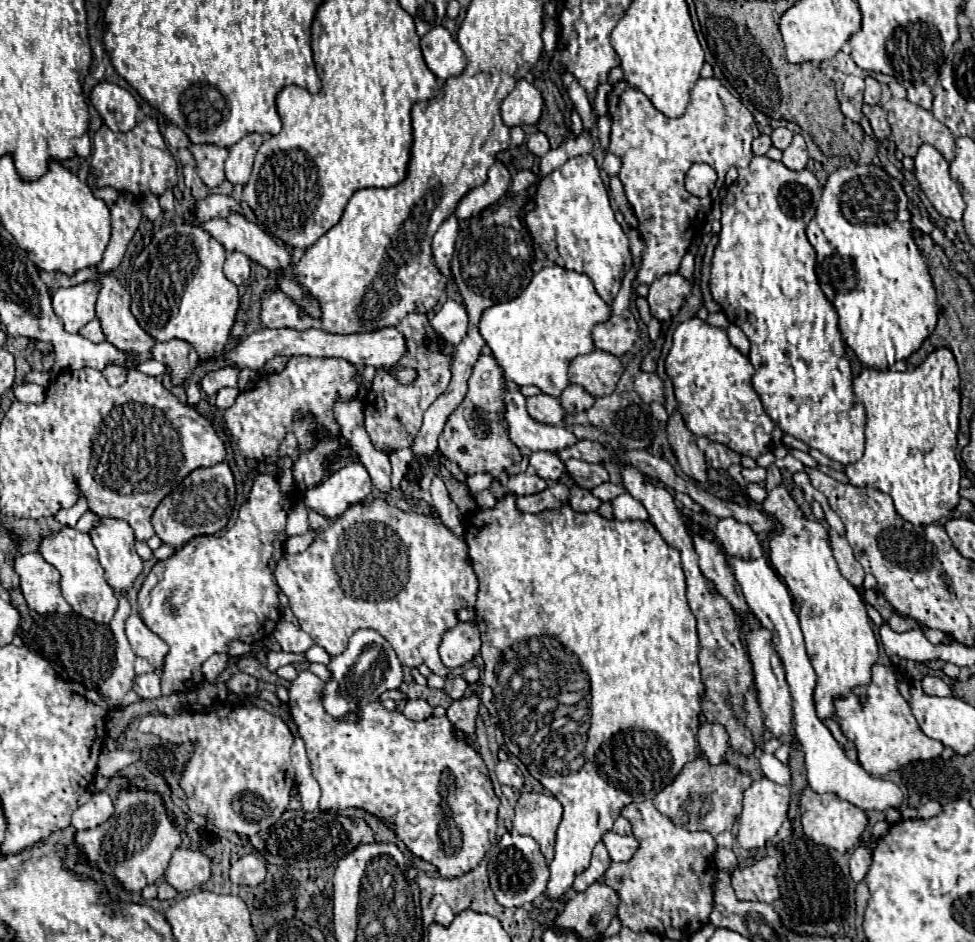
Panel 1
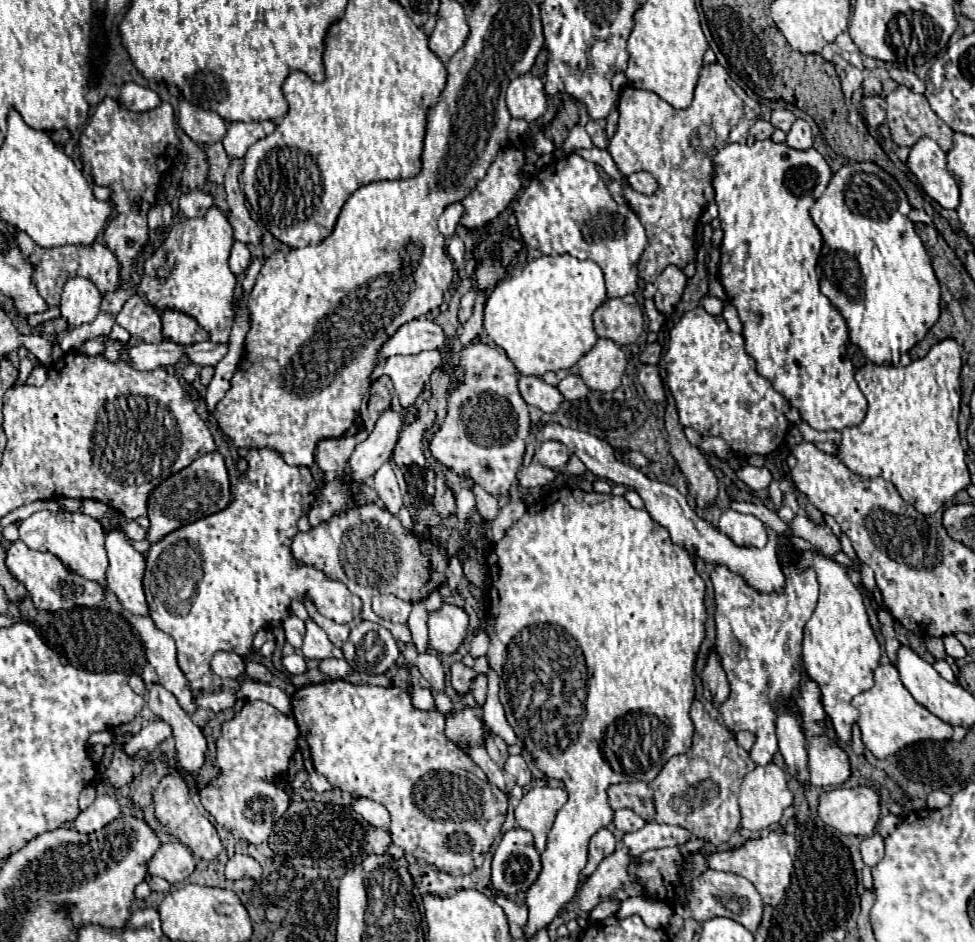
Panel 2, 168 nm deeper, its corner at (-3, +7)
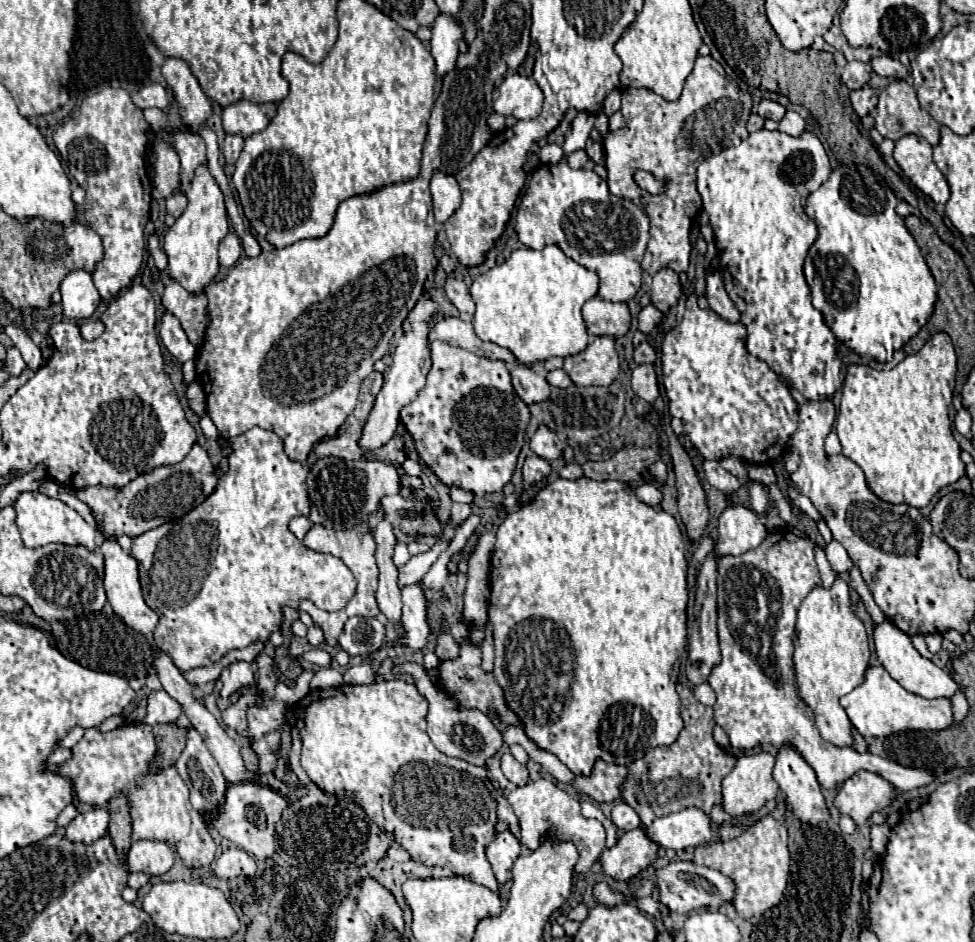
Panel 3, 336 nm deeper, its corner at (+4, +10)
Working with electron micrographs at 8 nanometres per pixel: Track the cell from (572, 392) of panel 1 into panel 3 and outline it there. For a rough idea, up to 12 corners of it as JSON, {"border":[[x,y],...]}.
{"border":[[564,369],[550,371],[546,375],[552,387],[568,389],[572,379]]}

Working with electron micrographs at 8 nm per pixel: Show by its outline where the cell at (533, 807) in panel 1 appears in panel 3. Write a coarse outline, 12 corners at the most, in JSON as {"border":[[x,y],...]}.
{"border":[[552,781],[516,787],[508,801],[520,843],[540,835],[572,841],[586,873],[606,847],[600,821]]}

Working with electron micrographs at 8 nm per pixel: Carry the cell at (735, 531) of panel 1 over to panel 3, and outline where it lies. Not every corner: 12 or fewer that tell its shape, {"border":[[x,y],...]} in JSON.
{"border":[[728,505],[718,517],[718,555],[756,549],[768,531],[758,515]]}

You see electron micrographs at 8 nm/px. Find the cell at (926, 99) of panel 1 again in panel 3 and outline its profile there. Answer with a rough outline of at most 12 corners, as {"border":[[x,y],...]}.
{"border":[[888,55],[872,59],[882,77],[906,79],[908,69]]}

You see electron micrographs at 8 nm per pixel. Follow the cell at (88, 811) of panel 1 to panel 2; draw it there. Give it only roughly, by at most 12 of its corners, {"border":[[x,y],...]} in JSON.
{"border":[[99,796],[79,812],[73,828],[79,834],[101,830],[119,818],[119,804]]}

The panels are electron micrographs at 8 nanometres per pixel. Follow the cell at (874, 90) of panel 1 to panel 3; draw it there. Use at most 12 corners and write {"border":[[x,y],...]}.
{"border":[[852,61],[840,79],[848,89],[862,89],[870,75],[864,63]]}

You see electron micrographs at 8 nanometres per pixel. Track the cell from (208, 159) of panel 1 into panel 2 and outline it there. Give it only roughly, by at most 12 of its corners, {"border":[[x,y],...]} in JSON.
{"border":[[179,94],[179,126],[201,144],[219,142],[227,122]]}

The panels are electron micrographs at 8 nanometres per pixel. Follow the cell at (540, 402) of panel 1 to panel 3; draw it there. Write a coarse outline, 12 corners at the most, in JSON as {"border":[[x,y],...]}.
{"border":[[532,367],[512,369],[512,385],[526,403],[550,397],[546,377]]}

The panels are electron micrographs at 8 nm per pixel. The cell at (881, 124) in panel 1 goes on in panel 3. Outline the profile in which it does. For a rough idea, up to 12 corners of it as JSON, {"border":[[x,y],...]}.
{"border":[[872,87],[852,91],[850,101],[858,117],[866,117],[878,105]]}

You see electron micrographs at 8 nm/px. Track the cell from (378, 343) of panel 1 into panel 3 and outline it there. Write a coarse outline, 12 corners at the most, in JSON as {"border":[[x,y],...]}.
{"border":[[444,317],[428,339],[468,349],[488,359],[514,361],[508,349],[482,341],[472,323]]}

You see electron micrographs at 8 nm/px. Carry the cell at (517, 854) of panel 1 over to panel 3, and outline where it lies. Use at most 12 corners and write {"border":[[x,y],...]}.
{"border":[[510,831],[488,845],[494,877],[500,885],[512,879],[520,841]]}

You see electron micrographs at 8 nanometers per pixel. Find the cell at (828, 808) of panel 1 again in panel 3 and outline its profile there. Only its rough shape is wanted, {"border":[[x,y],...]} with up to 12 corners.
{"border":[[858,771],[834,797],[840,815],[864,825],[894,799],[876,773]]}

